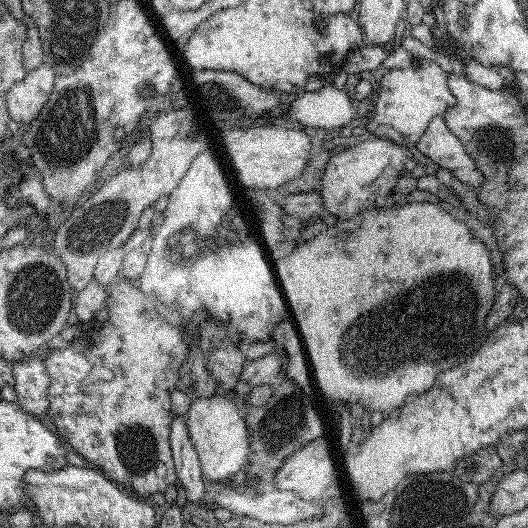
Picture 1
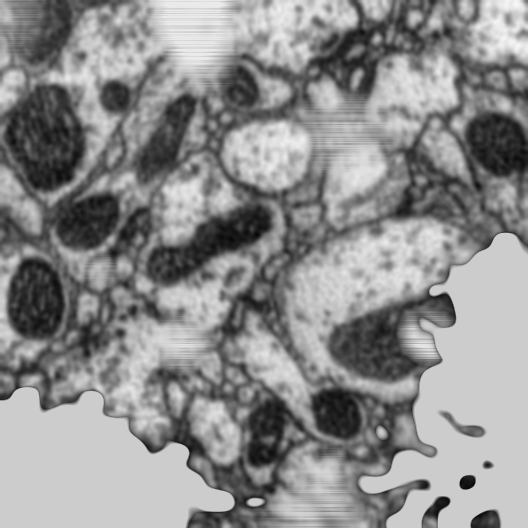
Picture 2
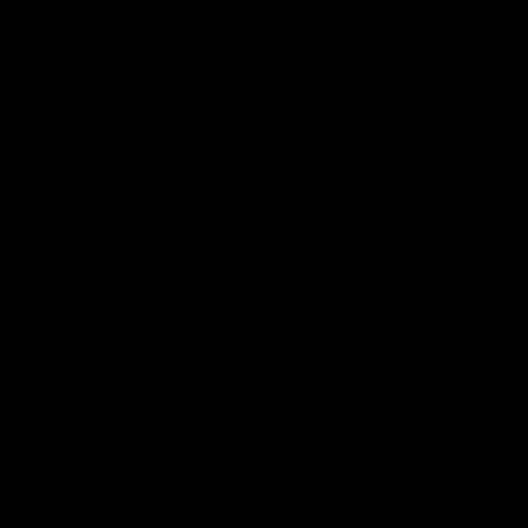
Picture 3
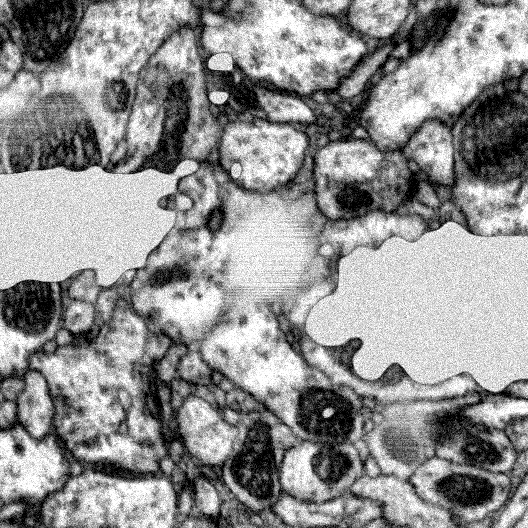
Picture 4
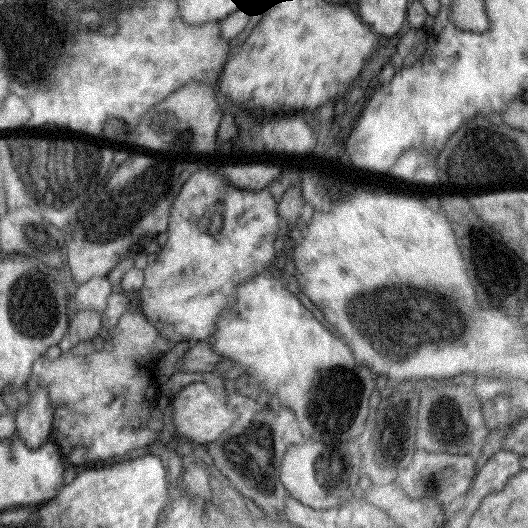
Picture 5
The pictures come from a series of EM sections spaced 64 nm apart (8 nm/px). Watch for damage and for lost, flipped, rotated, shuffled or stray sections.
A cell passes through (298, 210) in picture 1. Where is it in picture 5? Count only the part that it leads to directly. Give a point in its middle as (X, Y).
(290, 207)

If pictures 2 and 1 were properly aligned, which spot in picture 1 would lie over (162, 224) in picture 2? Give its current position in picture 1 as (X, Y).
(182, 212)

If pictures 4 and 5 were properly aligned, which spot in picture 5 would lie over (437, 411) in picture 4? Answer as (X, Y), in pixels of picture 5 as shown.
(435, 390)

